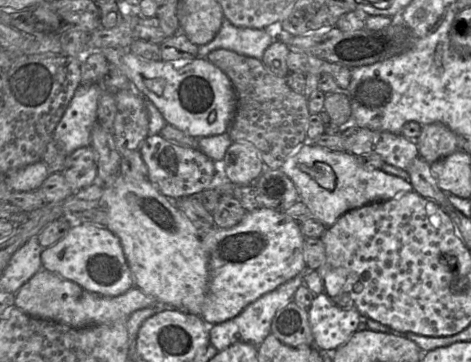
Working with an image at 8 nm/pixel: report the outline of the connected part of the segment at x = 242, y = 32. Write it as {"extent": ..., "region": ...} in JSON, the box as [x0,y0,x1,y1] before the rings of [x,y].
{"extent":[198,17,273,60],"region":[[[224,17],[216,36],[210,42],[199,46],[198,58],[206,58],[215,49],[227,49],[261,60],[264,51],[273,41],[264,28],[238,27]]]}

